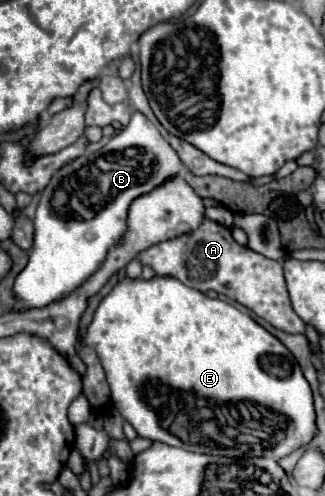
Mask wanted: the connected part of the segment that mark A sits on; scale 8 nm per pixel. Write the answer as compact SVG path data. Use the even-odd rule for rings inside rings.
M203 220L197 232L147 248L139 254L139 260L143 266L151 266L155 276L177 278L185 286L195 288L199 292L213 290L217 294L225 294L227 298L247 306L259 318L263 318L279 330L293 334L305 332L305 322L295 314L291 306L281 262L269 260L259 252L253 252L251 248L237 244L231 236L231 230L213 220Z

